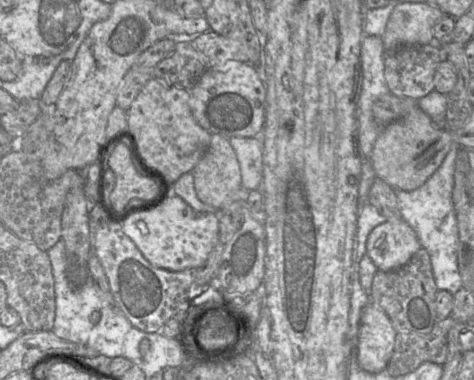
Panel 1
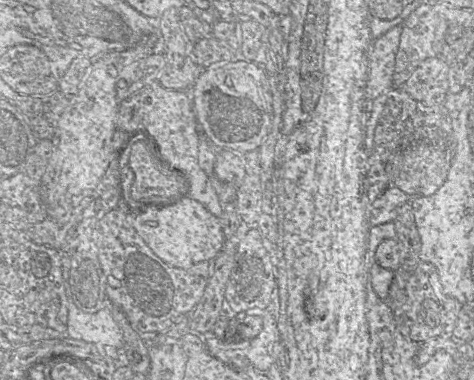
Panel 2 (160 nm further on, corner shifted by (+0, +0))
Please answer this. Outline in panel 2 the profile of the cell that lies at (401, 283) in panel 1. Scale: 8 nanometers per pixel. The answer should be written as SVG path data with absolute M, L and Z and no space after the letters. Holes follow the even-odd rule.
M420 261L412 273L401 270L401 267L394 271L389 295L384 301L390 307L403 336L415 342L424 342L444 334L447 297L435 267L428 262Z

